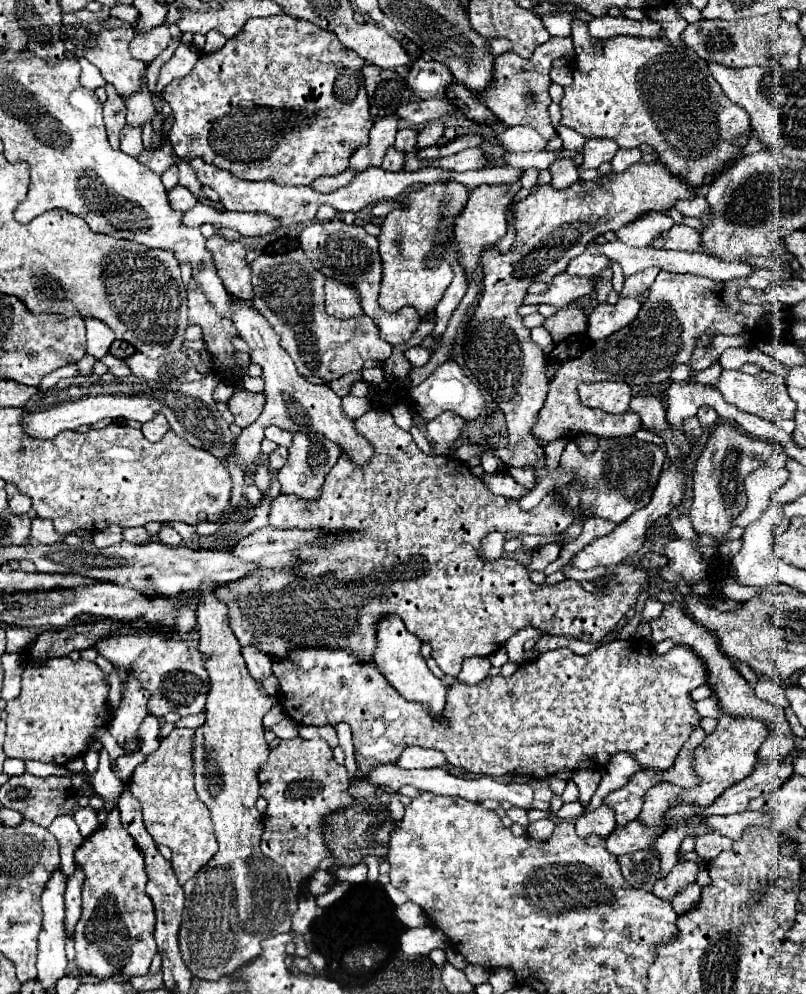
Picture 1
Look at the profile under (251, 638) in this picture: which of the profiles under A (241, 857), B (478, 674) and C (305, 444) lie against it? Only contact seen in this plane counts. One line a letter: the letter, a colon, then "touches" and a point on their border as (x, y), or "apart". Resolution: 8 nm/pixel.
A: touches (227, 618)
B: touches (467, 658)
C: touches (319, 488)

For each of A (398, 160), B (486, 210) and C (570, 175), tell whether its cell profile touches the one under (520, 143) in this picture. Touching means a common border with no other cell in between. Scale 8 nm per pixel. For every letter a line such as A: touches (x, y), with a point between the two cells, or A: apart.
A: apart
B: apart
C: apart

